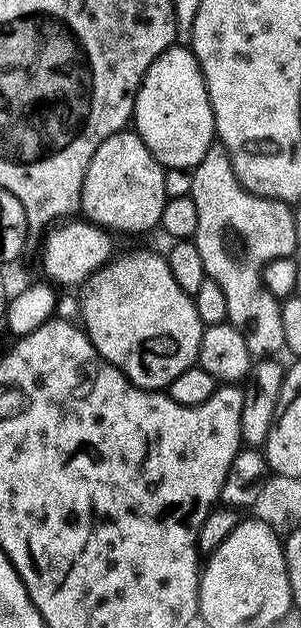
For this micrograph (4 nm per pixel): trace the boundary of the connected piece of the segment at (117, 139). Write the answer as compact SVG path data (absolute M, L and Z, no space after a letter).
M122 132L107 136L107 140L103 140L103 144L99 144L95 156L91 156L91 164L87 164L87 172L83 176L80 213L93 225L100 226L101 229L117 236L120 234L145 234L148 230L156 231L161 224L163 204L166 199L163 188L165 172L166 167L158 162L155 155L147 148L145 141L135 132Z

